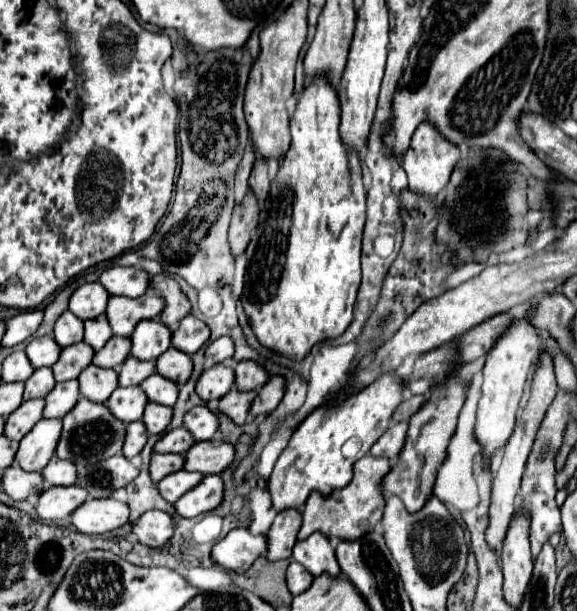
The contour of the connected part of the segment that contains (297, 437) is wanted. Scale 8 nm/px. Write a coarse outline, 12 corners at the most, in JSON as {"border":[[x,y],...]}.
{"border":[[402,379],[312,411],[268,479],[272,507],[328,497],[388,429]]}

